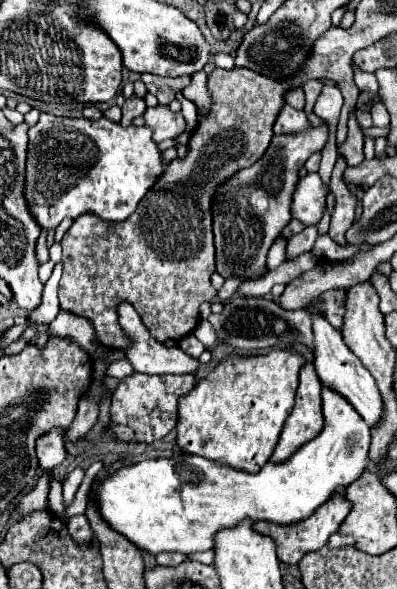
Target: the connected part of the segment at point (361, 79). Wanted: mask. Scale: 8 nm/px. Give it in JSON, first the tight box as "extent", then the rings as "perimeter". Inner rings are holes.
{"extent":[353,67,379,93],"perimeter":[[[353,67],[353,75],[355,75],[355,85],[357,85],[361,91],[377,93],[379,85],[377,85],[377,79],[375,79],[373,73],[365,73],[365,71],[359,71],[357,67]]]}

